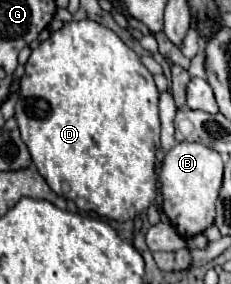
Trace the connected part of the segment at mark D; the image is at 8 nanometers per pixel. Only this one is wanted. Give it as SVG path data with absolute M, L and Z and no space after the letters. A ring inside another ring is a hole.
M90 19L70 21L62 29L54 31L38 47L34 47L32 55L26 63L26 73L24 73L22 83L20 83L20 97L16 101L16 121L18 121L20 133L22 133L22 141L28 145L30 157L32 157L38 173L46 179L46 183L50 185L50 189L56 195L60 195L68 201L74 201L82 211L94 211L96 215L108 217L114 221L128 221L140 213L144 213L148 209L148 205L156 199L156 175L154 175L156 157L154 157L154 153L156 153L156 145L160 145L158 89L154 85L150 71L140 63L140 57L128 45L124 45L114 31L110 31L110 29L98 25L96 21L90 21Z

